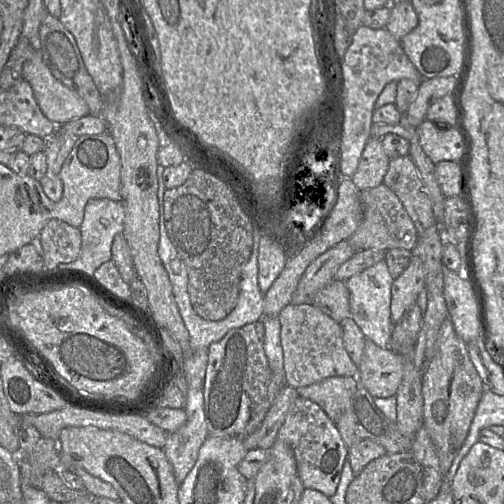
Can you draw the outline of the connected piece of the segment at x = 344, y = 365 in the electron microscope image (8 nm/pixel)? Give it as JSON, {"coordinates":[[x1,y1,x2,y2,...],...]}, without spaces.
{"coordinates":[[288,304,278,314,286,383,294,388,329,377,357,377,358,367,344,347,341,324,310,304]]}

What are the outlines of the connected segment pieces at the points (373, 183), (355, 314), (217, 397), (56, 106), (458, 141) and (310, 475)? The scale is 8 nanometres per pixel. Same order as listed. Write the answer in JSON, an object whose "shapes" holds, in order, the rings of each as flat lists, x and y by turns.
{"shapes":[[[370,138,365,145,352,181,360,190,371,189,383,183,390,158,383,150,381,139]],[[385,260,374,264,345,281,349,290,351,317,360,327,365,337,382,348,389,348,395,325,391,320,393,281,394,279,388,270]],[[261,320,231,329,219,341,208,347,208,362,204,384,204,413,208,434,211,436,244,436,255,431,264,420,272,403,268,388,272,372,264,351,264,325]],[[40,50,34,51,32,58,24,62,22,76,30,84,42,113,56,126,61,126,89,114,86,102,75,91,63,85,52,75,43,62]],[[425,119,417,127,420,146,427,156,438,164,441,161,456,161,463,153,463,141,454,128,438,128]],[[299,396,290,407,277,438,284,440,292,448,297,465,297,476,305,488,320,491,328,498,335,494,348,448,334,421,318,404]]]}

